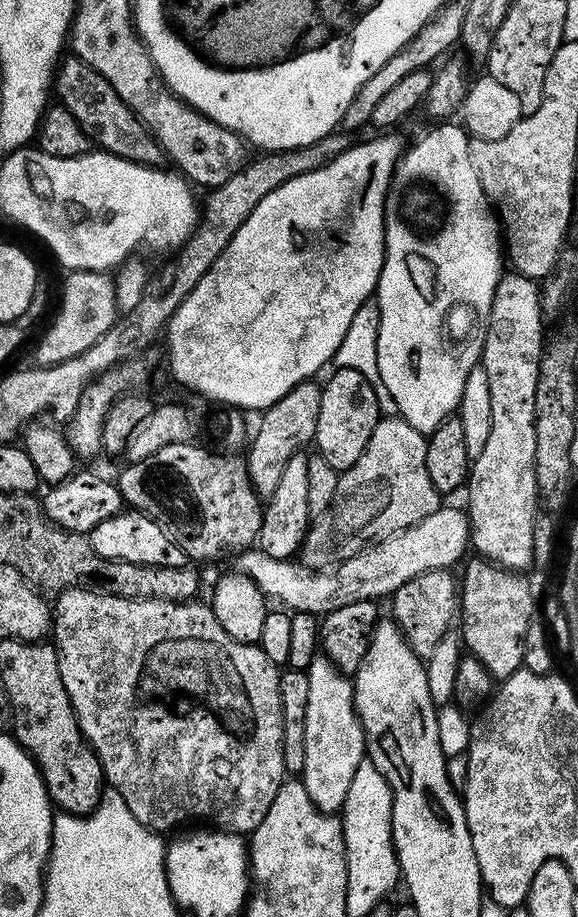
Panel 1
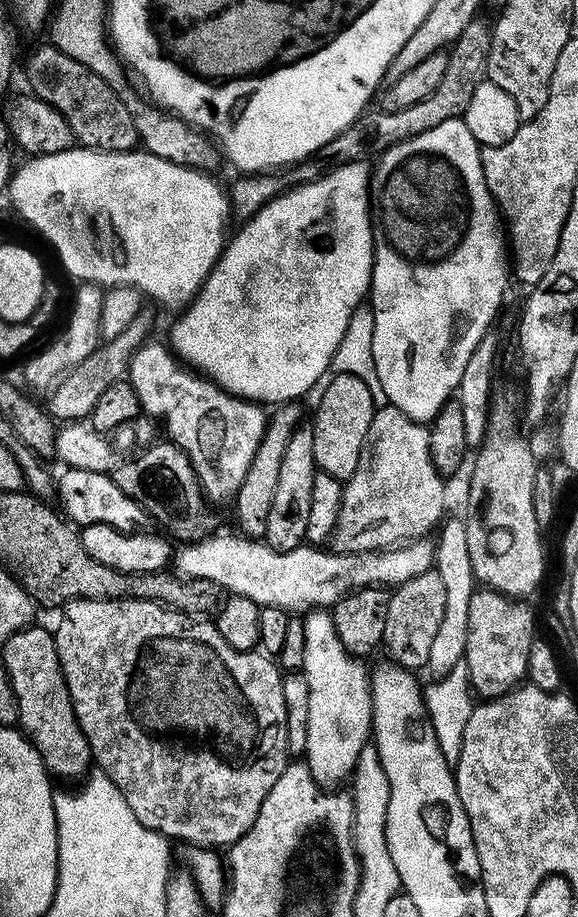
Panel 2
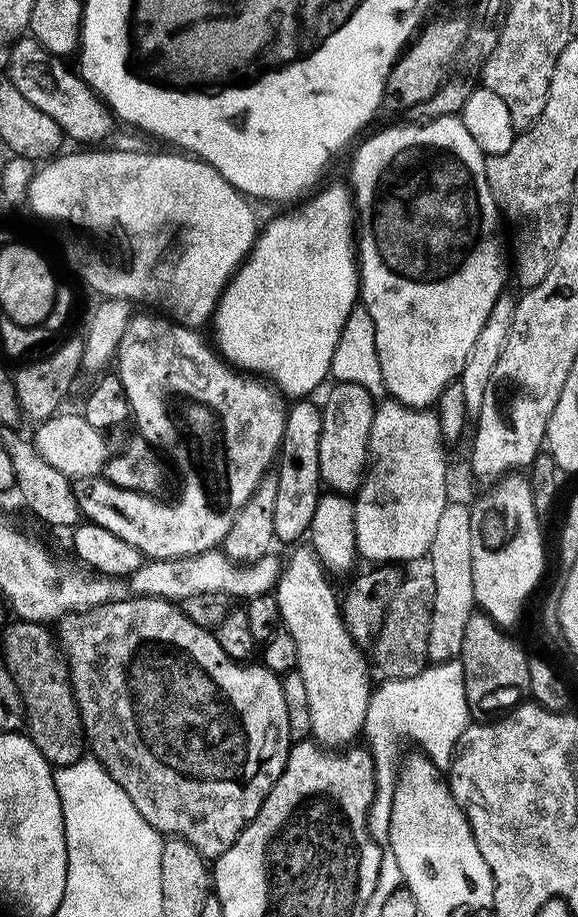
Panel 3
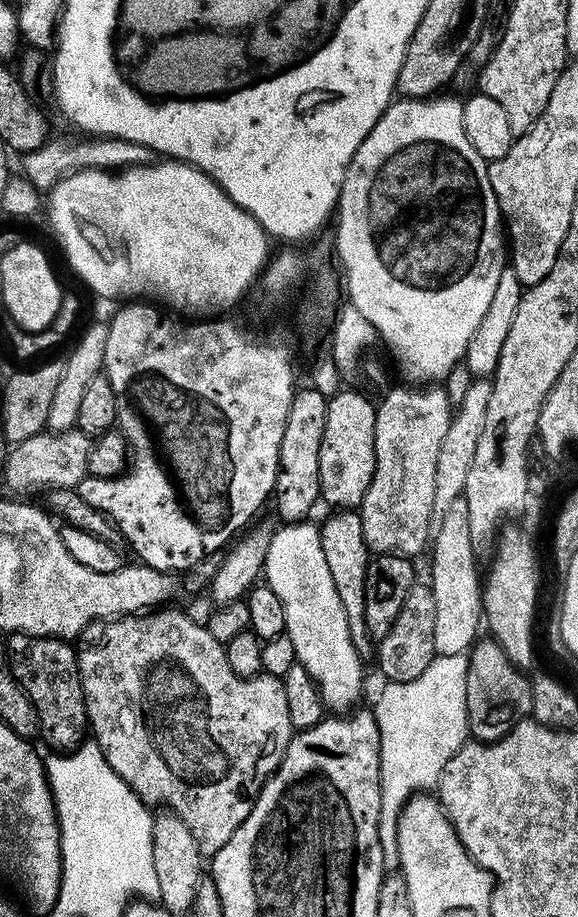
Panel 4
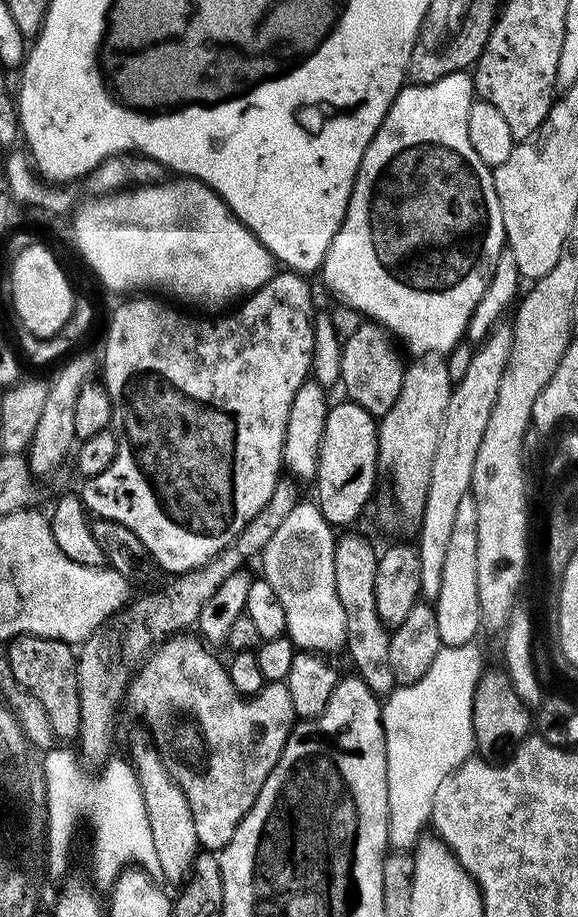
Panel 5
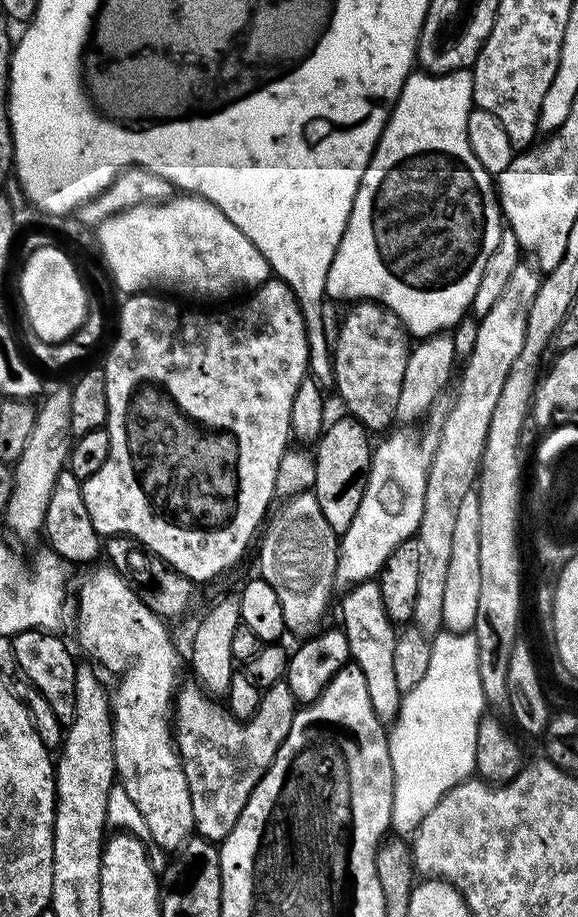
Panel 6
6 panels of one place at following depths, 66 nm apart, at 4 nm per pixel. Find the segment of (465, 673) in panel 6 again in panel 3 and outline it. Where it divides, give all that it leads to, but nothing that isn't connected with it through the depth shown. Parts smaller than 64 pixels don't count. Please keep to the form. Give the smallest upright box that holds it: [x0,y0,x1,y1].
[362,659,469,822]

